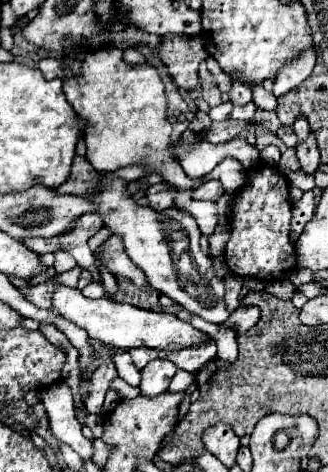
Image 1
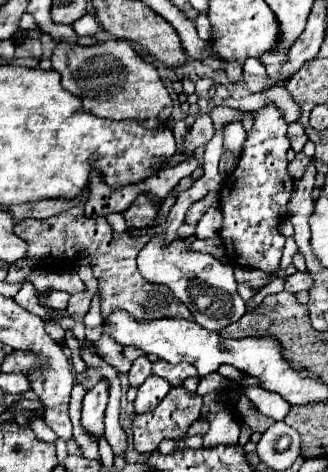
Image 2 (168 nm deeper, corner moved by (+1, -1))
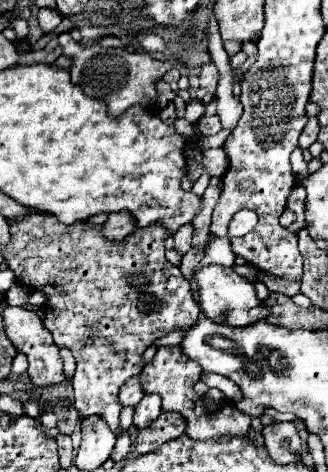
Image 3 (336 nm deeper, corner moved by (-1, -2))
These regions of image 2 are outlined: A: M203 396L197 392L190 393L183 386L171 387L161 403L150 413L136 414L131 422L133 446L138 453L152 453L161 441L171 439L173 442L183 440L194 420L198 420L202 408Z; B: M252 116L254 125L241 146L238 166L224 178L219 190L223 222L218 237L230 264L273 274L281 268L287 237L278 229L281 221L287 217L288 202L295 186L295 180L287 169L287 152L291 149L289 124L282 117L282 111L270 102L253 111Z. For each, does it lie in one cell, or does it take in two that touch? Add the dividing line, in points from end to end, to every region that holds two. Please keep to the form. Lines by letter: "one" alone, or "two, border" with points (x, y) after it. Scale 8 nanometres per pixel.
A: one
B: one

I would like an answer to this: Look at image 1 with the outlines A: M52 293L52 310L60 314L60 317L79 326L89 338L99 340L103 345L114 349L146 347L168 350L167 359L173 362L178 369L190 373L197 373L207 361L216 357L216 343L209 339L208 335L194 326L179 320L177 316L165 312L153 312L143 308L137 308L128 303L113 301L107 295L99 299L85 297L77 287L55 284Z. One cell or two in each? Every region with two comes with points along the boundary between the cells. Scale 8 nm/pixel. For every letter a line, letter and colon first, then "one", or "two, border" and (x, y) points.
A: two, border (209, 339), (199, 345), (188, 345), (169, 351)

